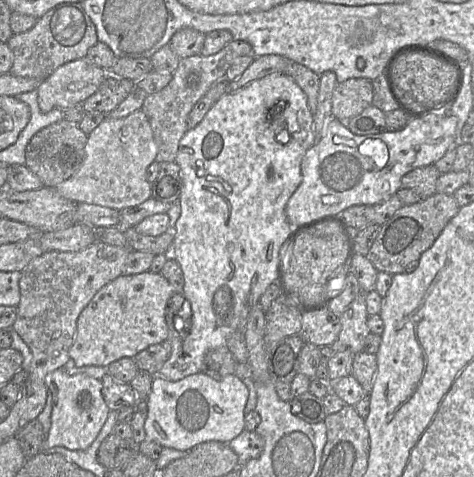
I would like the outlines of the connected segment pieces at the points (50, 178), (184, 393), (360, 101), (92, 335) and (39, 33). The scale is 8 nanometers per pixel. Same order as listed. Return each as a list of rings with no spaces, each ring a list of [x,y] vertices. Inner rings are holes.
[[[61,119],[37,133],[29,141],[25,151],[25,165],[37,175],[45,187],[55,188],[73,176],[82,165],[88,135],[77,123]]]
[[[199,372],[177,381],[155,375],[151,393],[146,399],[148,405],[145,421],[146,438],[158,442],[163,447],[185,451],[209,441],[229,443],[245,429],[245,406],[248,397],[247,386],[235,373],[222,379],[214,379],[205,372]]]
[[[350,78],[338,83],[332,95],[332,115],[338,120],[348,120],[372,106],[372,80]]]
[[[151,271],[120,275],[103,286],[78,317],[75,340],[69,350],[70,365],[73,367],[108,367],[114,361],[123,357],[134,358],[136,354],[147,347],[169,339],[166,308],[174,292],[173,286],[161,273],[153,273]]]
[[[65,2],[47,11],[28,31],[14,34],[7,44],[14,54],[10,74],[18,77],[46,79],[61,65],[73,60],[85,58],[88,50],[98,42],[97,30],[80,2]]]

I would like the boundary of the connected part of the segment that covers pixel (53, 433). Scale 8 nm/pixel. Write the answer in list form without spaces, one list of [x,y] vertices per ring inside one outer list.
[[[60,368],[46,376],[46,385],[53,396],[53,412],[45,450],[54,447],[64,447],[73,451],[87,450],[97,439],[111,411],[102,393],[102,381]]]

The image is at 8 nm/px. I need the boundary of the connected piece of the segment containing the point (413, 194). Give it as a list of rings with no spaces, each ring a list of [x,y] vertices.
[[[434,164],[415,168],[402,177],[396,196],[403,204],[413,204],[422,201],[437,192],[437,180],[441,174]]]

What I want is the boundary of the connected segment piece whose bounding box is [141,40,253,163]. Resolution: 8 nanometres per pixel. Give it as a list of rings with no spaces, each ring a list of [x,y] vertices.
[[[234,40],[214,55],[195,55],[181,59],[170,83],[157,93],[148,95],[141,110],[151,123],[154,138],[158,147],[156,162],[176,162],[179,144],[189,131],[188,120],[197,102],[219,80],[226,78],[230,66],[242,56],[253,55],[253,47],[243,40]]]

